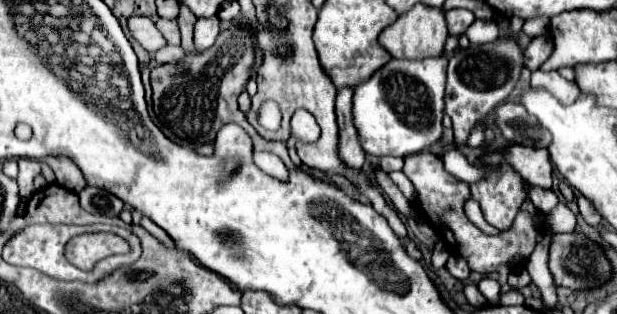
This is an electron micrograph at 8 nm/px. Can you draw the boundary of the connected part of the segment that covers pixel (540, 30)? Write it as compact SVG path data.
M533 17L533 19L527 19L527 21L525 21L523 31L525 31L529 37L537 37L537 35L547 33L547 27L549 27L549 17Z

